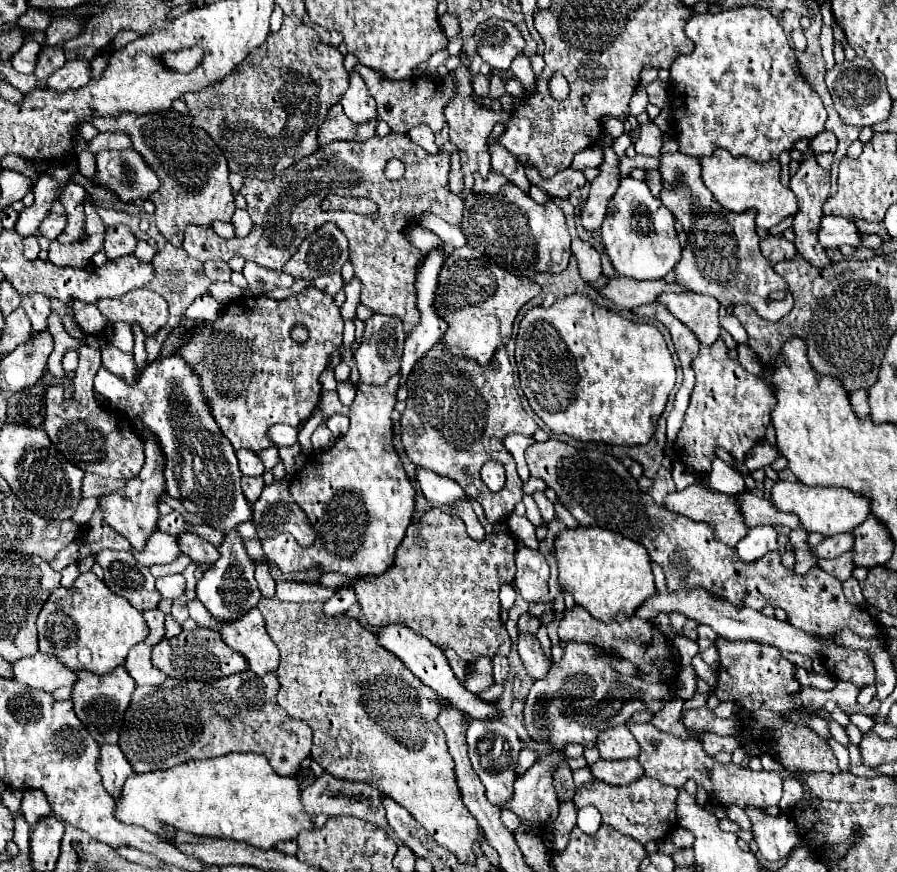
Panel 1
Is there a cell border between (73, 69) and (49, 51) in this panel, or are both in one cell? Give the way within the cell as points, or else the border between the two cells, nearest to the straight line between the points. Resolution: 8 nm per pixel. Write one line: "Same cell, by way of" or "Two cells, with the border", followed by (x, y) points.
Two cells, with the border (43, 83), (56, 70), (62, 68), (62, 66), (67, 61)

